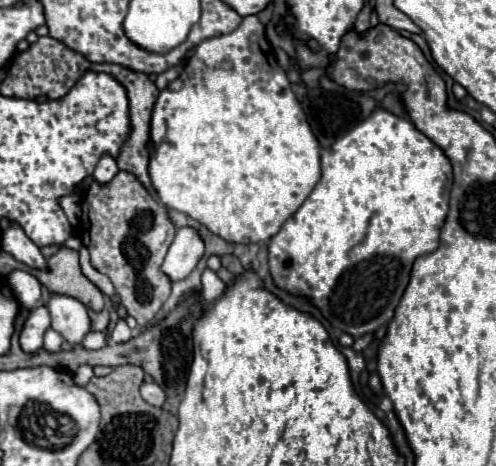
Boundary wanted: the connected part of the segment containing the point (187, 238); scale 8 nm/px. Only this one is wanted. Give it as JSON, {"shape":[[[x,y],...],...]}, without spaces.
{"shape":[[[189,225],[179,227],[165,257],[163,273],[167,273],[171,281],[181,281],[197,267],[203,255],[205,255],[205,243],[199,231]]]}

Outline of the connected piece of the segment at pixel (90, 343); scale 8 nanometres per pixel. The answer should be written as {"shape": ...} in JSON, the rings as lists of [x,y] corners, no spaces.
{"shape":[[[109,329],[89,333],[89,335],[85,337],[85,341],[83,341],[83,347],[85,347],[85,349],[101,349],[101,347],[105,347],[105,345],[107,345],[107,331],[109,331]]]}

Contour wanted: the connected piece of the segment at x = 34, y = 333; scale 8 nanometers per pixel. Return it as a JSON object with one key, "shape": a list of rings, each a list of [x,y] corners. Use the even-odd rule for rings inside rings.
{"shape":[[[45,305],[35,307],[29,313],[29,317],[21,329],[21,335],[19,335],[21,349],[27,353],[41,349],[43,347],[43,335],[45,335],[49,325],[51,325],[51,315],[47,313],[47,307]]]}

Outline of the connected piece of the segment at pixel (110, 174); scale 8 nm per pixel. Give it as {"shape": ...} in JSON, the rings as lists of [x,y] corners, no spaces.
{"shape":[[[105,153],[105,155],[101,157],[101,161],[97,163],[93,177],[95,177],[95,181],[99,181],[99,183],[107,183],[107,181],[111,181],[111,179],[115,177],[117,171],[119,171],[119,167],[117,167],[115,159],[113,159],[109,153]]]}

